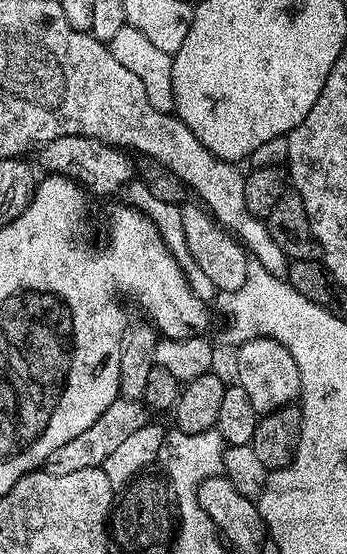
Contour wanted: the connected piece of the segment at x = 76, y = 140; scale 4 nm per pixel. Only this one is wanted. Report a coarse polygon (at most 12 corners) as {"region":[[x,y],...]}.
{"region":[[58,136],[41,171],[72,178],[92,196],[127,191],[138,174],[127,149]]}

